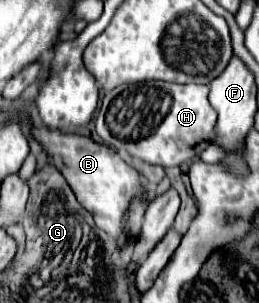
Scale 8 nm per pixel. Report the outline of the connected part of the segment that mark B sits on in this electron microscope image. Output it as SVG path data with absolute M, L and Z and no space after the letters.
M33 127L33 137L49 155L49 163L61 171L61 175L73 189L77 201L93 215L97 227L107 231L115 241L121 241L125 235L123 215L129 209L131 199L145 191L139 173L133 167L129 167L117 155L115 149L95 143L91 137L51 131L47 127Z

